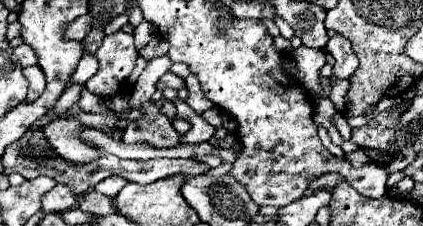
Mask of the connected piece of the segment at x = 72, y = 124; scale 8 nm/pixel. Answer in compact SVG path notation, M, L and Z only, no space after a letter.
M58 117L44 125L44 135L48 137L48 143L56 149L60 157L72 163L90 163L98 159L102 151L78 139L78 131L82 131L82 127L82 121L76 117Z

